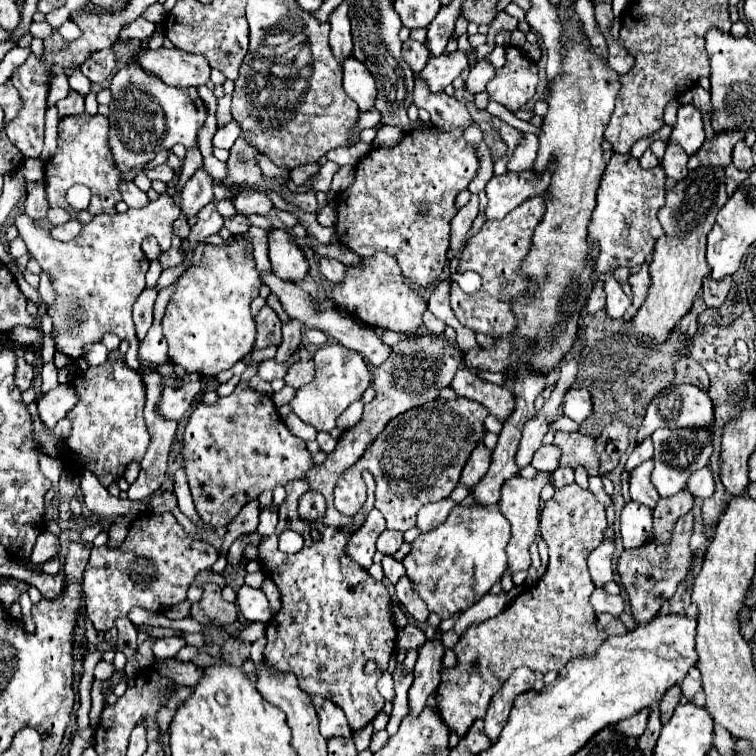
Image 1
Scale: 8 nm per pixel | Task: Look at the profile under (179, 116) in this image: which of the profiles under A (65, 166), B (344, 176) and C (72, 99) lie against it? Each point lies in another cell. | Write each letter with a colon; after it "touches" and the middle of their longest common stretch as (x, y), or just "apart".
A: touches (111, 152)
B: apart
C: apart

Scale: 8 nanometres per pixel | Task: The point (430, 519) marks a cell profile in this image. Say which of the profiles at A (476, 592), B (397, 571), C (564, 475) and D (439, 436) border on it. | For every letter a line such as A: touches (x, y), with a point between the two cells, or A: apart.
A: touches (441, 522)
B: apart
C: apart
D: touches (427, 504)

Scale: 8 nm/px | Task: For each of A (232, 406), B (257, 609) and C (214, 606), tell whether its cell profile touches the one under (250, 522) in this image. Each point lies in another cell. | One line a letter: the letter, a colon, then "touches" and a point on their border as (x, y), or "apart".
A: touches (240, 510)
B: apart
C: apart

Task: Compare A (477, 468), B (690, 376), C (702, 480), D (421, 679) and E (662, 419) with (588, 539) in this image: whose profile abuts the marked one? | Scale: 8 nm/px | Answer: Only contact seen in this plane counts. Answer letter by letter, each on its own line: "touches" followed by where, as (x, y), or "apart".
A: apart
B: apart
C: apart
D: touches (440, 679)
E: apart

